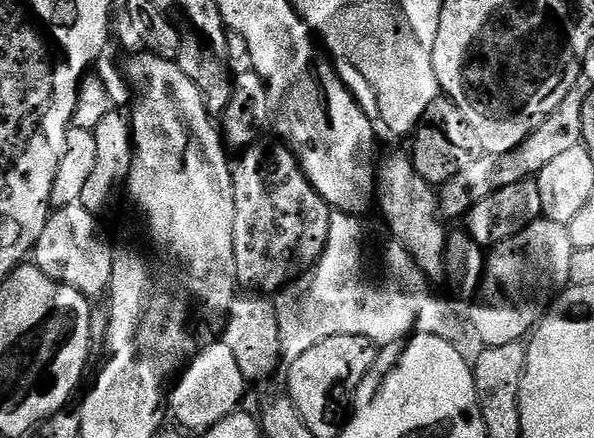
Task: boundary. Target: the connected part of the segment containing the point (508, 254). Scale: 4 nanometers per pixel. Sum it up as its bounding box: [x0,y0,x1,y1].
[472,218,574,347]

